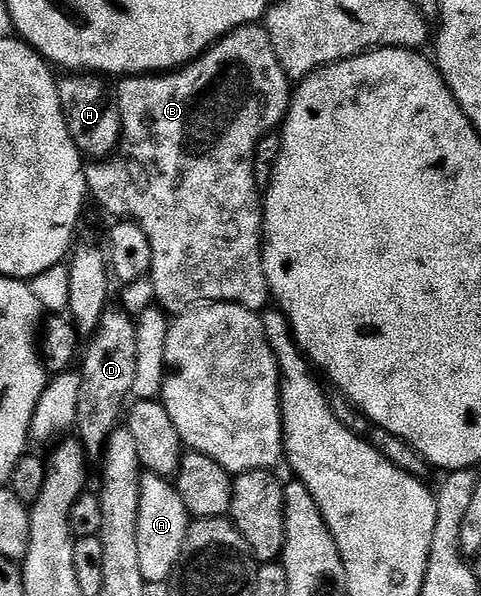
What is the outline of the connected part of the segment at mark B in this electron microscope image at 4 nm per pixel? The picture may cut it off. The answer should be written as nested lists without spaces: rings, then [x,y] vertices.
[[[254,23],[244,25],[235,31],[231,31],[226,37],[220,39],[209,48],[202,57],[196,57],[189,64],[181,66],[167,73],[158,73],[156,75],[142,75],[139,77],[126,77],[118,80],[115,85],[115,96],[117,98],[117,106],[119,107],[119,115],[121,116],[121,144],[119,151],[114,153],[112,157],[96,163],[89,163],[85,166],[85,188],[88,196],[93,197],[113,216],[113,219],[124,219],[126,221],[134,221],[139,227],[143,227],[143,235],[147,235],[147,239],[151,243],[151,271],[148,280],[153,281],[153,293],[157,296],[156,304],[164,309],[166,314],[176,315],[185,312],[186,309],[208,303],[211,301],[226,301],[227,303],[235,303],[239,307],[247,307],[254,311],[261,311],[266,308],[265,304],[270,304],[271,294],[269,284],[265,278],[265,268],[263,267],[263,259],[261,258],[261,250],[263,248],[263,197],[255,185],[255,175],[253,174],[253,160],[255,160],[255,151],[259,147],[259,143],[265,137],[265,134],[272,133],[284,122],[285,115],[289,111],[289,102],[291,100],[291,79],[283,71],[283,67],[279,63],[279,59],[275,55],[275,47],[271,47],[271,39],[267,35],[267,31],[260,24]]]

